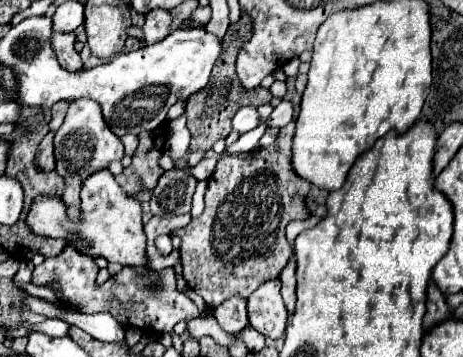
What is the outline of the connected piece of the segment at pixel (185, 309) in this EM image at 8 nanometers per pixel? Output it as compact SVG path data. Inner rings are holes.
M66 246L58 256L46 258L40 266L34 268L32 284L42 286L50 280L58 280L62 296L72 306L80 308L80 312L86 314L110 312L120 324L128 324L142 331L151 331L155 327L156 332L160 330L163 333L171 333L176 322L184 318L196 318L200 314L196 304L178 290L174 268L164 268L160 272L144 270L140 274L136 274L136 270L132 268L122 268L118 274L110 276L110 280L104 286L94 284L96 274L98 274L98 266L90 256L84 256L76 248Z

